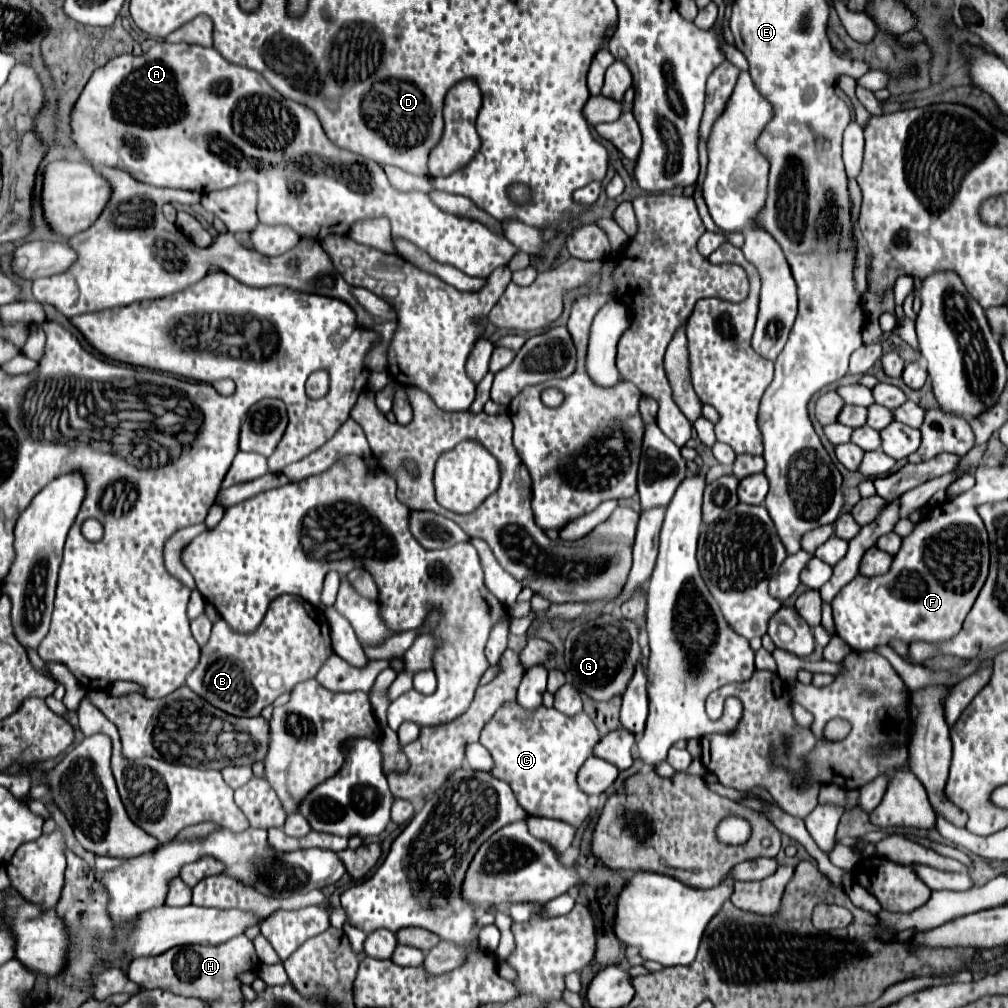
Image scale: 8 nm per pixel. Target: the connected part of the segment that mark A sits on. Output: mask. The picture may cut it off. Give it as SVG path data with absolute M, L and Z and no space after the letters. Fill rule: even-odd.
M156 42L148 52L144 52L142 56L116 56L112 60L108 60L104 66L96 68L94 74L90 76L88 84L84 86L82 94L78 96L72 112L70 112L70 140L72 144L84 152L84 160L88 164L92 164L94 168L100 166L112 166L118 170L124 170L126 174L132 174L132 178L136 178L138 182L148 182L152 186L166 186L166 188L180 188L180 190L196 190L200 194L208 194L214 190L222 190L222 188L230 188L236 186L238 182L244 180L254 180L258 184L260 190L260 200L258 200L258 216L262 224L284 224L290 226L292 230L296 230L300 236L310 236L314 240L322 240L328 234L346 234L348 228L360 220L360 218L376 218L376 216L388 216L392 222L392 232L396 238L406 238L412 244L416 244L418 248L422 248L424 252L428 252L436 262L440 264L450 264L456 266L458 270L462 270L468 276L474 278L486 278L494 268L498 266L506 266L510 262L510 258L516 254L516 246L510 244L504 236L498 236L494 232L490 232L486 226L482 226L476 220L466 220L466 218L458 218L452 214L442 212L424 192L396 192L390 184L388 178L382 170L380 164L370 162L368 158L360 158L358 154L352 154L350 150L344 148L336 148L328 136L324 134L320 120L316 118L316 114L298 102L292 102L288 98L284 98L282 94L278 94L266 80L262 74L232 64L228 60L224 60L220 56L218 50L214 48L206 48L206 46L196 46L196 44L168 44L168 42Z

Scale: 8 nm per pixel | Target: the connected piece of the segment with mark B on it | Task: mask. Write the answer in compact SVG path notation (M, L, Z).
M278 596L252 634L238 634L224 620L212 626L212 636L202 648L202 658L186 684L212 706L232 716L258 716L280 694L290 692L298 682L316 676L324 658L334 654L324 612L300 596Z

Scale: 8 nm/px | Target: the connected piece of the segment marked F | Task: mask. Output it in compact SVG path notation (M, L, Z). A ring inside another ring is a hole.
M956 498L942 504L936 504L926 518L914 524L914 530L902 538L902 546L892 560L892 566L886 574L880 576L856 576L850 584L840 590L840 596L832 600L832 614L836 634L850 644L854 650L874 650L876 646L890 644L892 638L904 640L908 644L916 640L940 642L950 640L962 628L966 614L970 612L978 596L978 576L982 562L982 546L986 544L986 576L988 576L988 534L982 518L976 514L978 500Z

